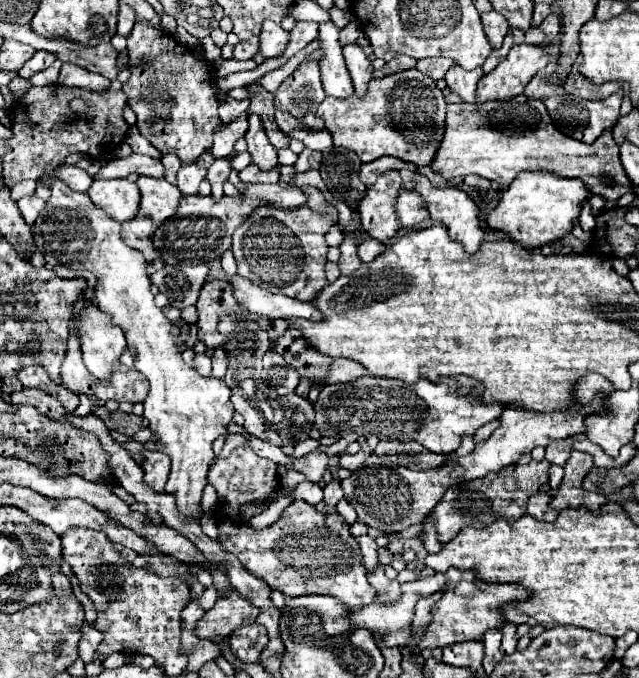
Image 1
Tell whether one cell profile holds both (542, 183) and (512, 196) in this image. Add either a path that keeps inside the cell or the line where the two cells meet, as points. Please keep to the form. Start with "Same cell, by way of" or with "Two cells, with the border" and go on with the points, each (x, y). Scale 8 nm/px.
Same cell, by way of (537, 194), (513, 194)

